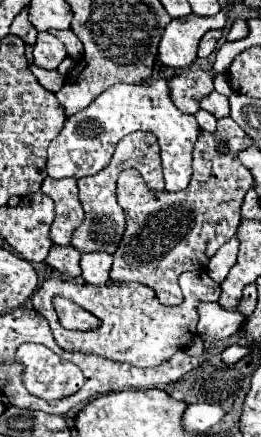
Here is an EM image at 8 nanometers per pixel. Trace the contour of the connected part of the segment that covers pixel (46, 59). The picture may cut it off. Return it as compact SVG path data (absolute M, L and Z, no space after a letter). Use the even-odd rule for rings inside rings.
M40 32L34 44L34 64L44 70L54 70L66 58L64 44L50 32Z

